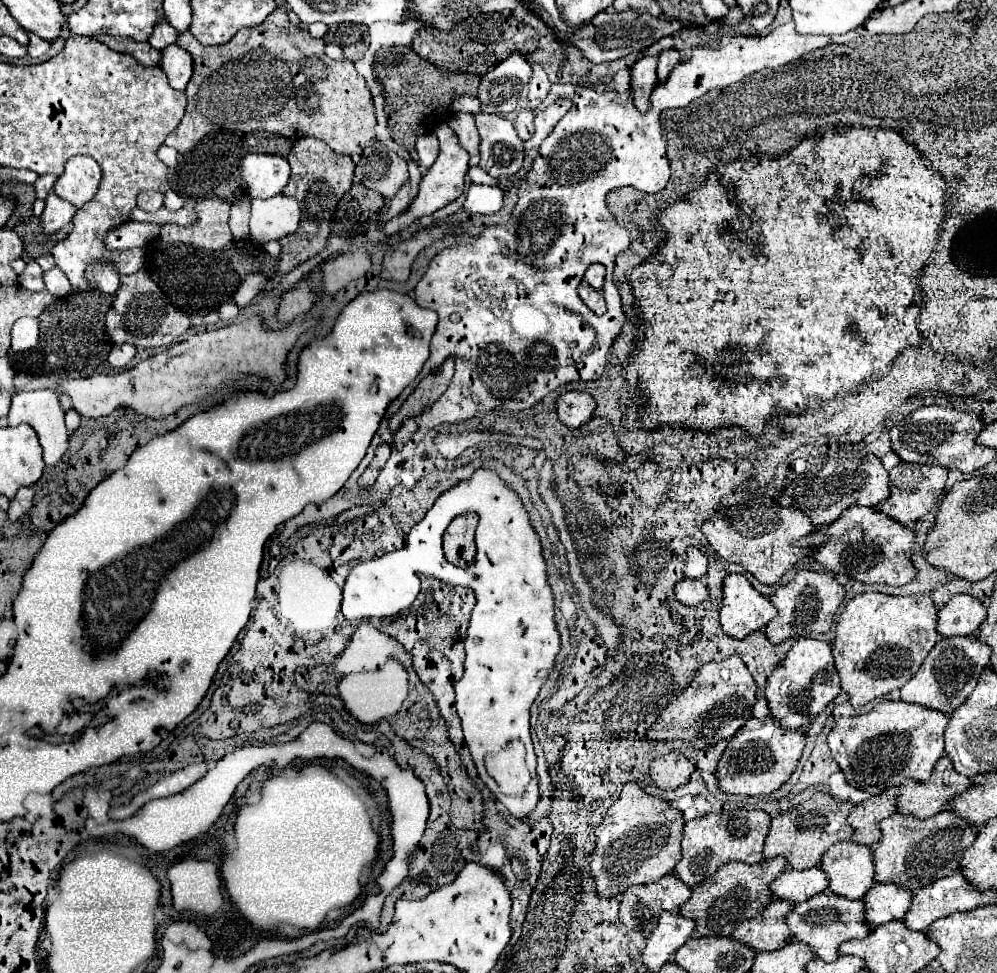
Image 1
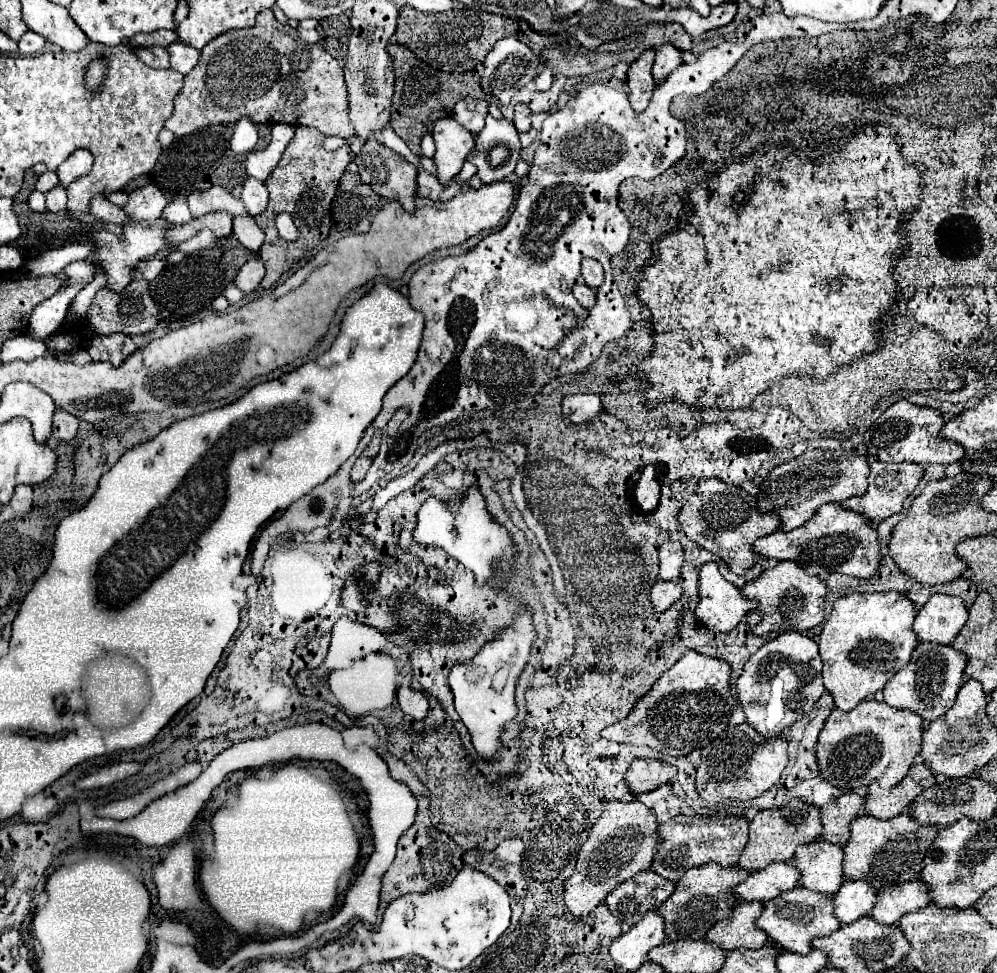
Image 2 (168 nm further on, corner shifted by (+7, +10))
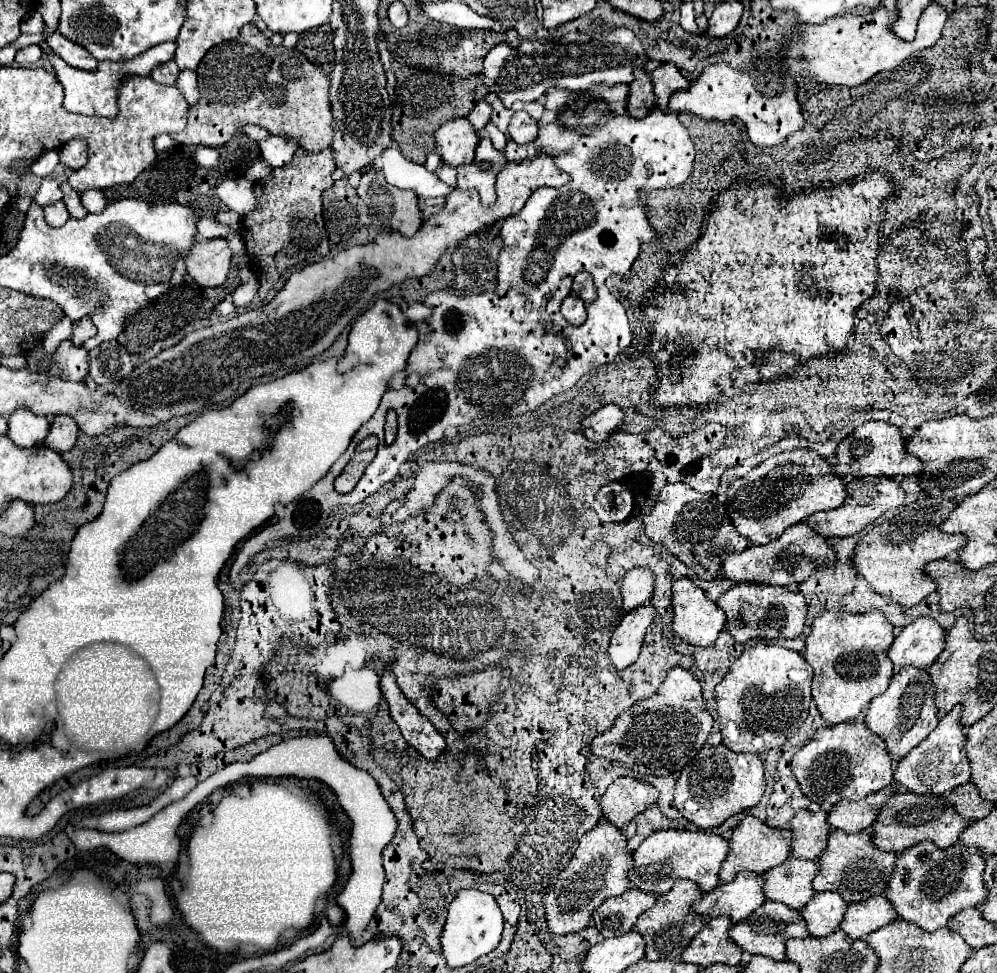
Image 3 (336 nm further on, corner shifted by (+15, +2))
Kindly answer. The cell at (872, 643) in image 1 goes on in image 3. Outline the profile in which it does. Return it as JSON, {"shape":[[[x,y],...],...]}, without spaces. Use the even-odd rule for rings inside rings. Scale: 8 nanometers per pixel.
{"shape":[[[878,610],[868,614],[820,612],[814,618],[806,638],[804,660],[814,668],[812,700],[828,724],[858,718],[862,708],[888,688],[894,676],[894,666],[886,656],[892,640],[892,624]]]}

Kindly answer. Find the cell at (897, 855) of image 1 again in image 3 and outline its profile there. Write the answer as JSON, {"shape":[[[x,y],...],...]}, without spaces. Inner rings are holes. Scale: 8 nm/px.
{"shape":[[[832,830],[828,834],[828,846],[818,858],[818,874],[812,880],[814,892],[838,892],[844,902],[860,902],[870,896],[882,894],[888,886],[892,868],[896,864],[898,854],[880,852],[872,844],[872,836],[868,832],[846,834],[840,830]]]}

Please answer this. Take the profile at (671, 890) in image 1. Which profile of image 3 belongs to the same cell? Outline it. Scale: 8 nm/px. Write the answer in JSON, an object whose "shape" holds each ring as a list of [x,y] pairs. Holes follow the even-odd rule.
{"shape":[[[628,890],[620,896],[614,896],[612,900],[606,900],[600,908],[596,908],[596,912],[592,914],[594,926],[604,938],[624,936],[634,928],[638,916],[650,910],[654,904],[656,904],[654,894]]]}

